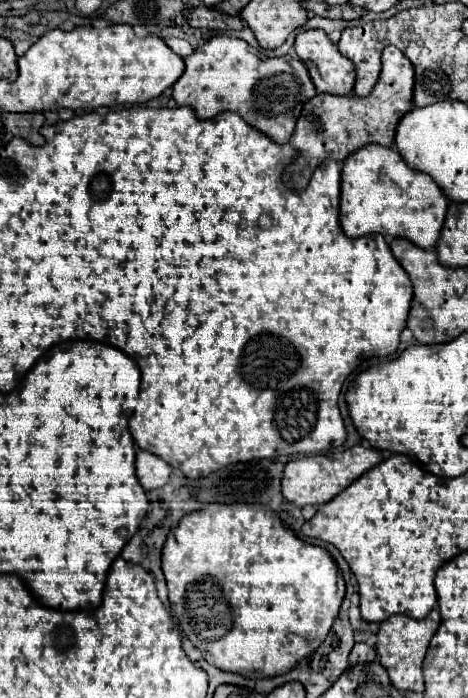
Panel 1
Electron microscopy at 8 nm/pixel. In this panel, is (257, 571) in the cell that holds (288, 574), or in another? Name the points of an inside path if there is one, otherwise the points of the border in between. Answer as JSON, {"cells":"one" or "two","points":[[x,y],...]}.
{"cells":"one","points":[[273,571]]}

